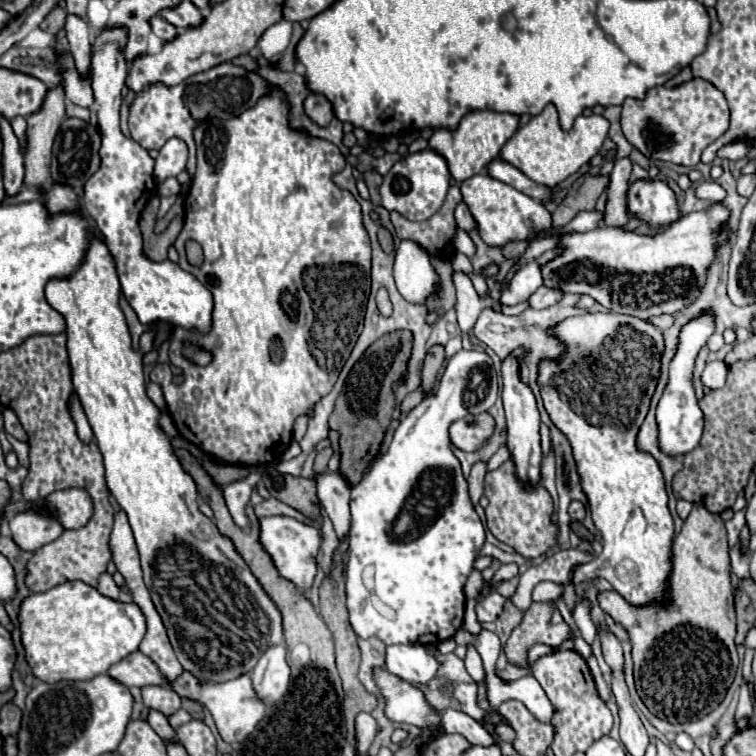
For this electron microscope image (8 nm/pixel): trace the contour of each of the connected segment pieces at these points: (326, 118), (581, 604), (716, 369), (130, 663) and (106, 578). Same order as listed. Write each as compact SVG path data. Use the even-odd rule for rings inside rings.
M308 95L304 99L304 113L320 127L328 127L332 121L332 107L324 95Z
M580 597L578 601L576 601L576 607L574 607L574 619L576 619L576 625L578 625L578 629L580 629L580 633L582 633L582 637L588 641L588 643L592 643L594 641L594 635L596 635L596 625L594 625L594 621L592 621L592 617L590 617L590 609L592 609L592 603L586 599L586 597Z
M722 361L708 363L706 369L704 369L704 373L702 373L704 387L708 387L708 389L720 389L724 385L724 381L726 381L726 373L728 373L728 369L726 369L726 365Z
M134 651L134 655L128 655L126 659L114 663L108 675L126 687L132 687L132 685L144 687L144 685L164 683L164 677L160 675L158 667L140 651Z
M104 573L104 575L100 577L100 583L98 583L98 591L100 591L102 595L106 595L108 599L118 599L118 595L120 595L120 589L116 587L114 579L112 579L108 573Z

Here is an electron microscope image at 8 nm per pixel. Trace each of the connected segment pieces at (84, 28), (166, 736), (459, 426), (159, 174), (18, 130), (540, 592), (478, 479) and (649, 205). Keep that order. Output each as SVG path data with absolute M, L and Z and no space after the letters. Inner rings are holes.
M68 15L64 29L66 29L76 71L82 79L88 79L90 77L90 27L86 21Z
M150 709L150 713L148 713L148 723L150 723L150 727L164 739L164 741L170 741L170 739L176 739L176 733L174 733L174 729L170 727L170 723L168 723L168 719L166 719L166 715L162 715L160 711L156 711L156 709Z
M490 413L466 415L450 425L450 439L466 453L478 451L494 433L494 417Z
M170 139L156 157L154 177L156 181L164 181L166 177L176 177L180 171L184 171L188 159L188 147L182 139Z
M14 117L12 119L12 129L14 129L14 135L18 137L20 149L26 151L26 119L24 117Z
M542 581L534 587L532 591L532 601L536 603L546 603L546 601L556 601L562 593L564 593L566 585L560 583L552 583L552 581Z
M476 463L468 477L468 493L472 505L476 505L478 499L484 495L484 475L486 475L486 463Z
M638 179L630 183L626 191L626 211L648 227L670 227L682 217L676 193L666 181L654 179Z

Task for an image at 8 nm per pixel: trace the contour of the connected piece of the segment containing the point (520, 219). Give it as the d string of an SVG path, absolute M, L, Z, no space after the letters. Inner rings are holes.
M478 173L470 179L466 179L460 185L460 189L462 189L464 203L468 205L472 217L476 219L478 233L488 247L504 247L506 243L512 243L512 241L538 239L548 233L550 233L550 237L558 235L556 227L550 227L552 215L542 203L530 199L528 195L520 193L518 189L514 189L514 187L486 175L486 173Z

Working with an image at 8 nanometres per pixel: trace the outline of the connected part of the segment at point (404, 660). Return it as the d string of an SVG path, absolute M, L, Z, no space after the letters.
M390 645L386 647L386 669L414 685L428 685L436 675L438 661L424 645Z

